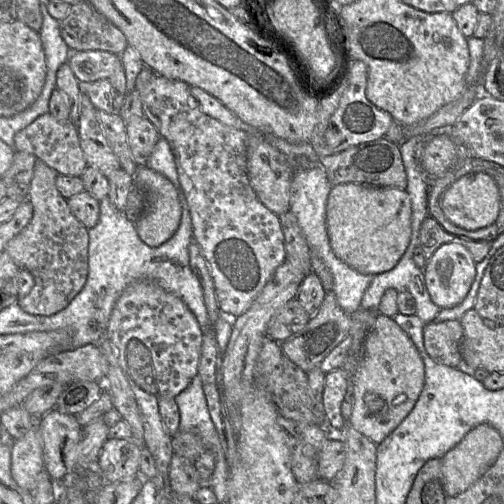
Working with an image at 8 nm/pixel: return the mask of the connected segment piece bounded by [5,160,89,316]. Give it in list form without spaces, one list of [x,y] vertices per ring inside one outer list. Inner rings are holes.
[[[37,160],[28,193],[28,200],[33,206],[32,219],[5,247],[16,265],[28,270],[34,277],[35,284],[30,293],[18,300],[20,307],[33,315],[50,316],[66,308],[83,289],[88,278],[89,229],[73,215],[68,199],[60,194],[56,185],[57,176],[54,169],[42,160]]]

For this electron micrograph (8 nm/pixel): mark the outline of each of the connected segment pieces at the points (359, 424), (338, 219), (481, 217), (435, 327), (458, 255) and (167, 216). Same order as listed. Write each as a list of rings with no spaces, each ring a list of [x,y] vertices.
[[[378,314],[351,377],[354,409],[348,425],[380,444],[411,412],[424,384],[425,366],[417,347],[394,318]]]
[[[366,184],[334,185],[326,205],[326,222],[331,247],[338,258],[366,275],[393,269],[411,240],[412,205],[406,190]]]
[[[473,172],[462,176],[445,190],[441,197],[441,209],[446,218],[456,226],[474,231],[494,224],[500,211],[499,188],[492,176],[485,172]]]
[[[459,320],[427,323],[423,337],[425,350],[434,362],[459,367],[463,361],[460,353],[463,327]]]
[[[454,242],[441,245],[423,269],[432,301],[441,309],[462,303],[475,280],[476,264],[465,246]]]
[[[146,165],[138,167],[135,184],[144,191],[147,198],[147,207],[135,223],[138,235],[150,247],[157,247],[169,240],[179,228],[182,216],[180,191],[168,178]]]

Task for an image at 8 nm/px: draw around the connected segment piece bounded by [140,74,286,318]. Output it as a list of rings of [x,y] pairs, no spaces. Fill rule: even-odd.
[[[159,74],[140,91],[144,117],[157,128],[174,154],[180,187],[192,218],[193,238],[200,245],[215,285],[217,301],[224,314],[236,318],[244,313],[258,297],[275,270],[285,261],[286,251],[279,216],[258,198],[248,175],[248,137],[245,130],[221,123],[203,113],[190,92],[190,85],[170,80]]]

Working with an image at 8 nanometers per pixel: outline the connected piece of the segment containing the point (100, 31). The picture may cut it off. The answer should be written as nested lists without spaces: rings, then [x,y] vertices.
[[[87,1],[71,5],[68,15],[60,21],[63,40],[70,51],[107,51],[121,55],[128,46],[123,32]]]

